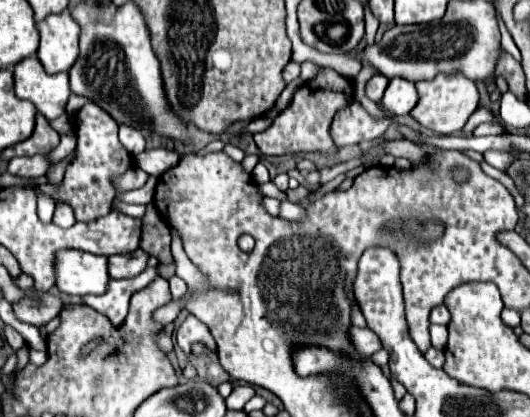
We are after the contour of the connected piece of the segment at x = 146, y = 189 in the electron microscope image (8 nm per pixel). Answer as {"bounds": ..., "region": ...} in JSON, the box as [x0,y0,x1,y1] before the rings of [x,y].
{"bounds":[120,177,156,205],"region":[[[148,177],[148,181],[144,183],[144,187],[140,189],[134,189],[134,191],[128,191],[124,193],[120,199],[126,201],[126,203],[138,203],[138,205],[148,205],[152,203],[152,195],[154,195],[154,187],[156,187],[156,177]]]}

